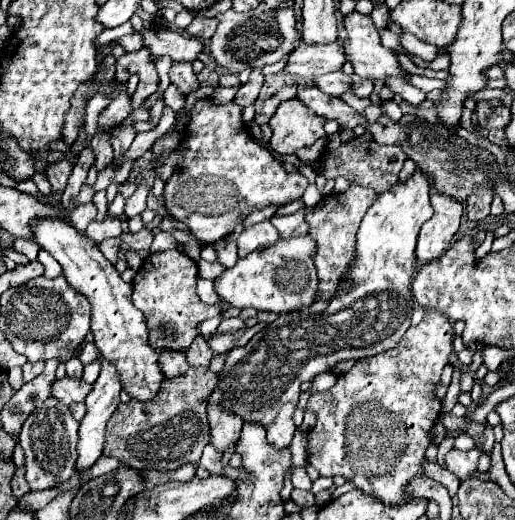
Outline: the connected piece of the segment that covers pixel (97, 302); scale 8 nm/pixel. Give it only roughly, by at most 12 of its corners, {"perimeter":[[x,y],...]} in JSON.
{"perimeter":[[35,219],[33,241],[89,299],[95,345],[123,389],[163,381],[133,287],[65,219]]}

